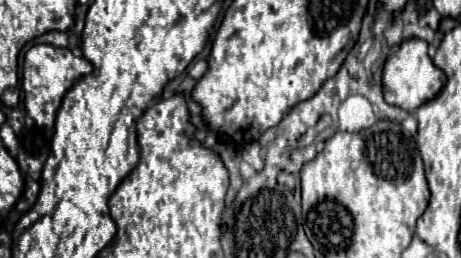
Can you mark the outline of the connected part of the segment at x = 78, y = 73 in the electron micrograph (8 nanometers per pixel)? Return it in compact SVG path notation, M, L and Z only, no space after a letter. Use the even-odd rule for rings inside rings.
M33 45L25 53L23 61L23 91L25 91L25 111L35 119L39 127L53 127L57 111L61 107L63 95L73 87L73 83L91 73L93 65L85 57L73 55L69 49L53 47L53 45Z

